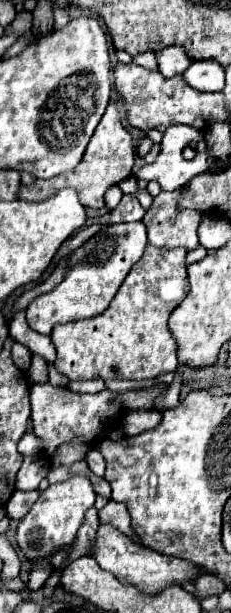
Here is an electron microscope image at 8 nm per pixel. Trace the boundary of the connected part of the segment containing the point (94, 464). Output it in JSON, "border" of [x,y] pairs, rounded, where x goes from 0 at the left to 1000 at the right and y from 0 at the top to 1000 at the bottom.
{"border":[[[394,732],[394,736],[368,742],[368,752],[377,752],[385,765],[394,765],[411,775],[446,778],[446,772],[455,772],[455,749],[446,749],[446,742],[437,742],[420,732]]]}

